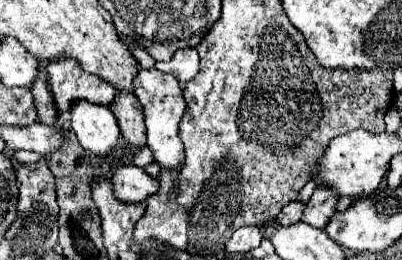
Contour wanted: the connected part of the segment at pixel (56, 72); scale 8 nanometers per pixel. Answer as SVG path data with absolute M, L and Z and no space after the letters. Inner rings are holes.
M71 57L55 59L47 65L49 87L55 95L59 111L67 111L73 99L85 99L97 105L109 105L115 97L115 89L97 75L89 75Z

